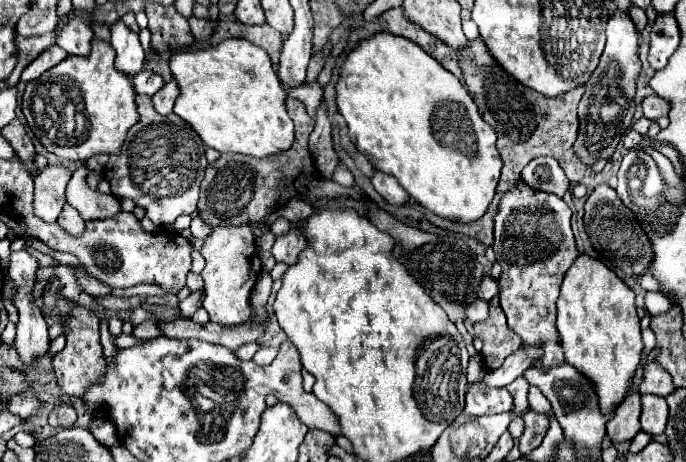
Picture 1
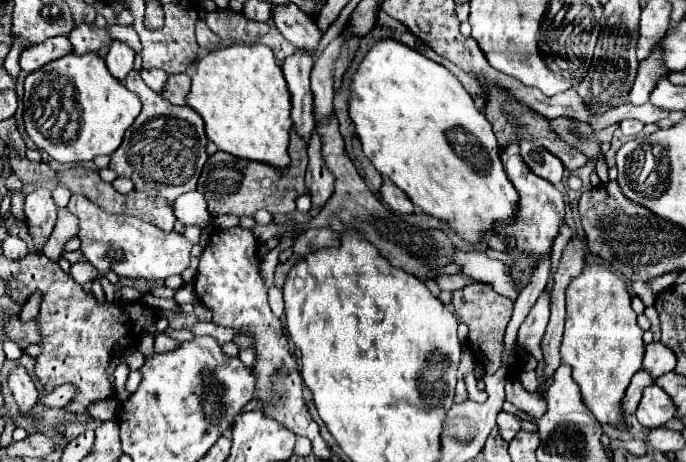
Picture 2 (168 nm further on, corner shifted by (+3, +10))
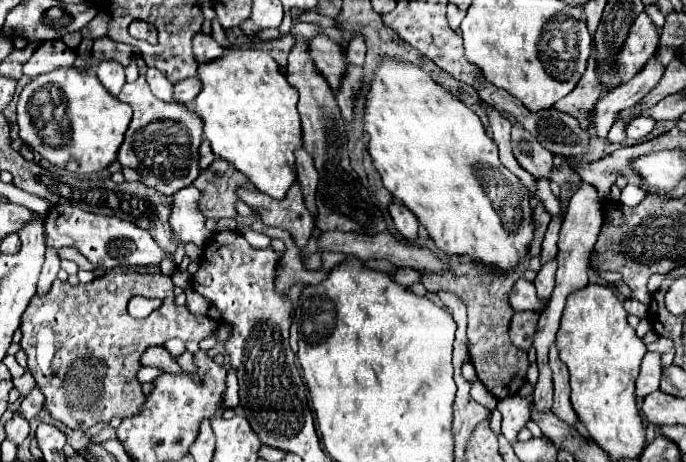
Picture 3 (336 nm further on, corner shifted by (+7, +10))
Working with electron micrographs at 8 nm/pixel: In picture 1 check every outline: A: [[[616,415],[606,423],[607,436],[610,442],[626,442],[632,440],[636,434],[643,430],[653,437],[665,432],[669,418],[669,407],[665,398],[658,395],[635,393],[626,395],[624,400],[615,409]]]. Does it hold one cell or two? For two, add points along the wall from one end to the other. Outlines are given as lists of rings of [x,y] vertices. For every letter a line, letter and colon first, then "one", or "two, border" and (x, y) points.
A: two, border (641, 395), (638, 419), (641, 429)

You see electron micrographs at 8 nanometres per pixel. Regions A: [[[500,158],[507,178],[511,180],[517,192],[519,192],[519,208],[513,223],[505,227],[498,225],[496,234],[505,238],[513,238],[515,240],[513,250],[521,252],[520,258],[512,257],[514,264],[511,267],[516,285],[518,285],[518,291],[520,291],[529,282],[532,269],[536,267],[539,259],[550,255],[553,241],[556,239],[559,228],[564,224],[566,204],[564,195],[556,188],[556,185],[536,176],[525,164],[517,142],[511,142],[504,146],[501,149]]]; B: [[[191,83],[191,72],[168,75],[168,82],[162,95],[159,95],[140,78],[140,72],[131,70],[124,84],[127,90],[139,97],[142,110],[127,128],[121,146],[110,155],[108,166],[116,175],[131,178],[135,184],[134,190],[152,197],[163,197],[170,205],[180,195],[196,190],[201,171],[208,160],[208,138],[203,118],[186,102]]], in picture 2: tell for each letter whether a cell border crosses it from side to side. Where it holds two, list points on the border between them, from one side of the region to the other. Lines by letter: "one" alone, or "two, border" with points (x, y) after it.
A: one
B: two, border (161, 95), (176, 105), (186, 105)

